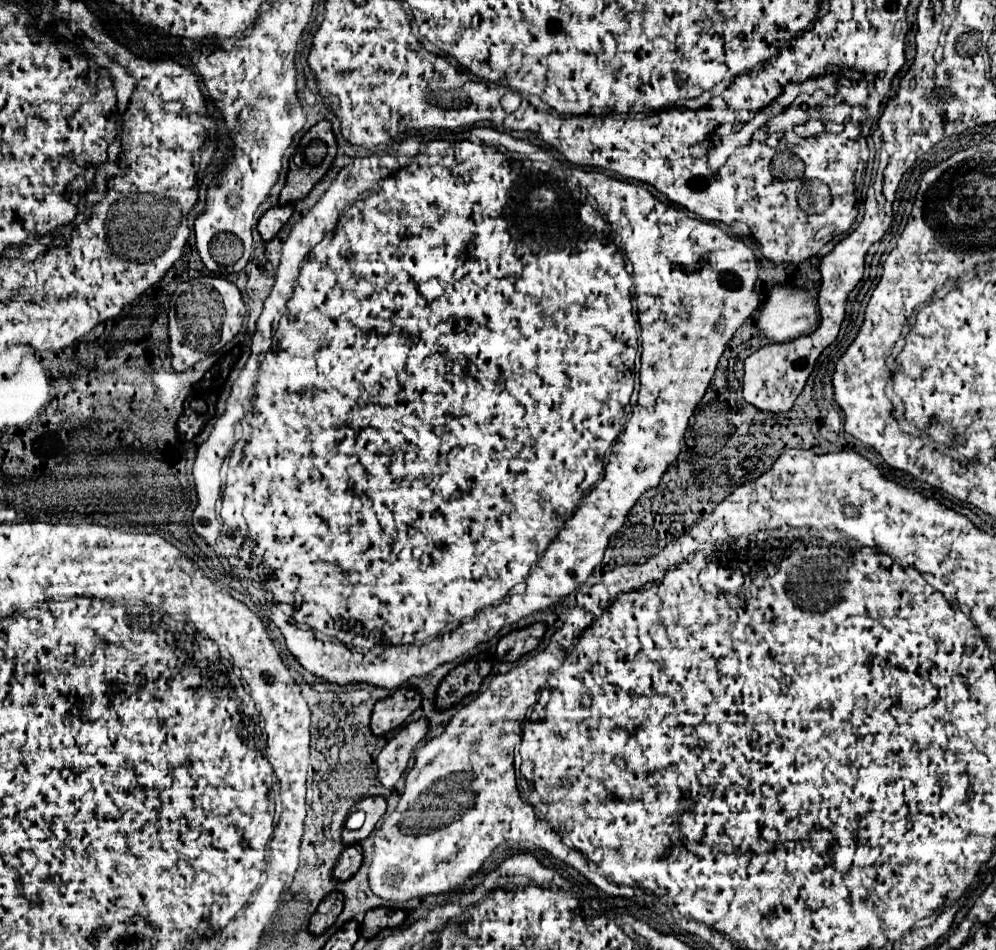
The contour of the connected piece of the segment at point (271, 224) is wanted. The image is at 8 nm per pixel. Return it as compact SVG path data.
M287 204L287 206L275 206L275 208L267 210L263 214L263 218L259 220L259 224L257 224L257 230L259 230L263 242L273 240L279 234L279 230L289 222L291 214L293 214L293 206L291 204Z

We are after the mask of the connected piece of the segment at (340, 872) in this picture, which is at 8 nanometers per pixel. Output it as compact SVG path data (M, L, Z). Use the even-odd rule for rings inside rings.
M353 844L351 848L345 848L343 854L339 856L339 860L335 862L333 880L337 880L337 882L349 880L359 870L361 862L363 862L363 854L361 854L361 846L359 844Z

